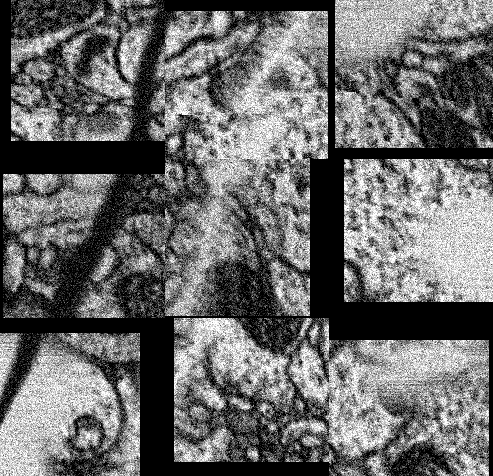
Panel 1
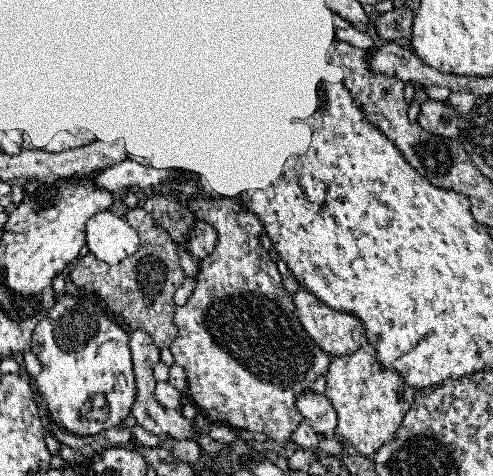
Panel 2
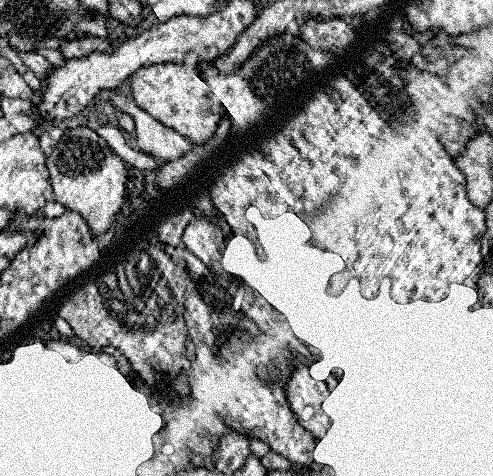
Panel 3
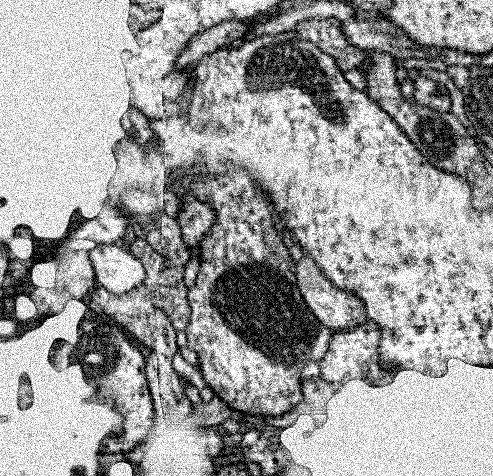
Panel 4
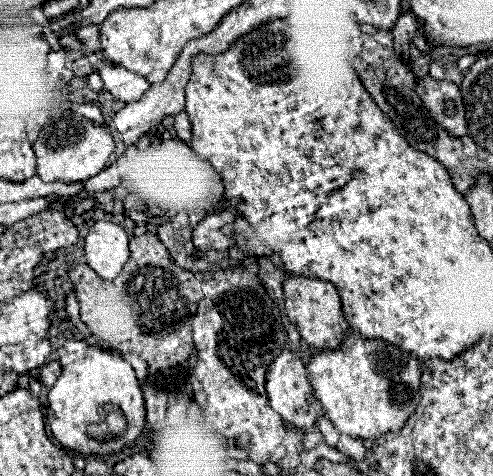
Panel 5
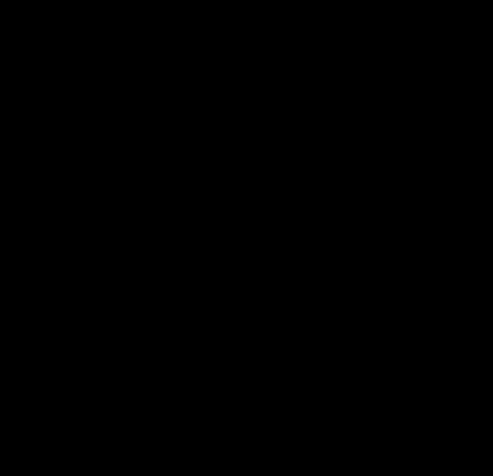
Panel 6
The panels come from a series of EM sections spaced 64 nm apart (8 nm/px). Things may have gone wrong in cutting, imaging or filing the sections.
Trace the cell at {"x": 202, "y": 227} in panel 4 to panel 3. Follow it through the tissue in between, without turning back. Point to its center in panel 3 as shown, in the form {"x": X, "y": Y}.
{"x": 209, "y": 244}

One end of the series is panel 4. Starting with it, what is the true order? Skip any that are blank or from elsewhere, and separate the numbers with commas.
4, 2, 1, 5, 3

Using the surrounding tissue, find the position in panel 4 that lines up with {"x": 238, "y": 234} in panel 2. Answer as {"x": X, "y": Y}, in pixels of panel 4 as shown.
{"x": 245, "y": 212}

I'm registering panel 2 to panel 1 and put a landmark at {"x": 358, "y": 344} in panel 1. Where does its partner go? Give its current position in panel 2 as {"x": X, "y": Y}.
{"x": 378, "y": 348}

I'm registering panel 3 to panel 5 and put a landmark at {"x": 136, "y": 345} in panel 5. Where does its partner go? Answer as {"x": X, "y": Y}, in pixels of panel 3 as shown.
{"x": 120, "y": 335}

